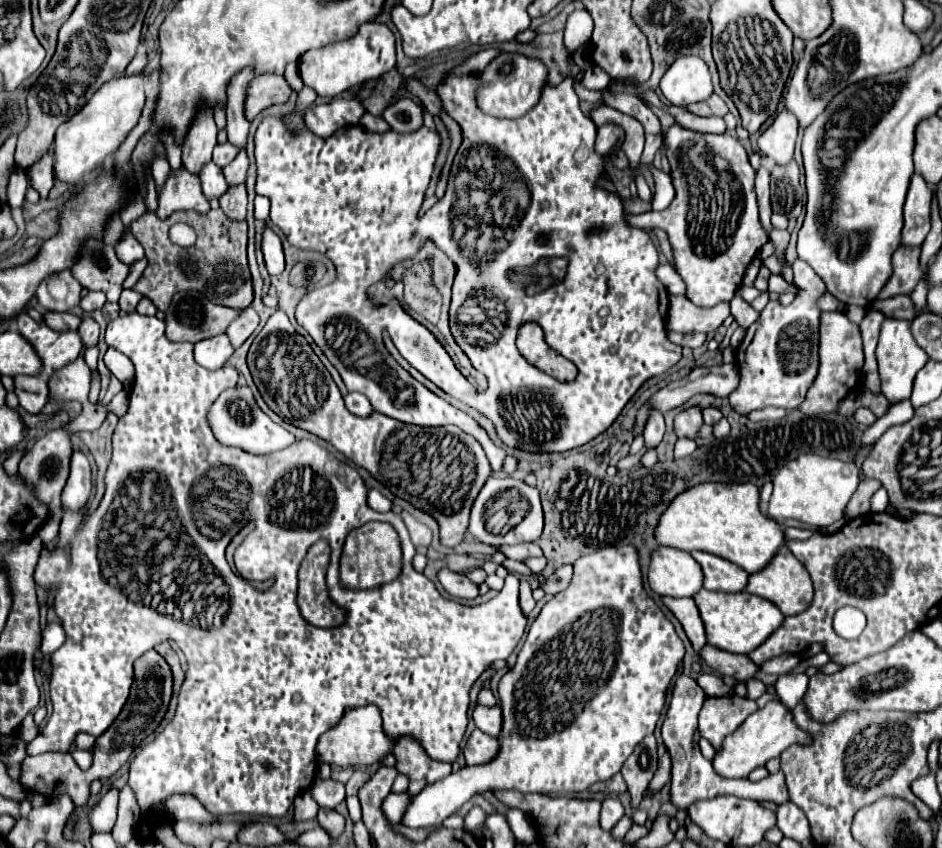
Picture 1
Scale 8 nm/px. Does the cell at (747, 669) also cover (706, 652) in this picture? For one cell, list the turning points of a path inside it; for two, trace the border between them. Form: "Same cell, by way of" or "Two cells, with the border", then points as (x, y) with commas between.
Same cell, by way of (737, 666)

